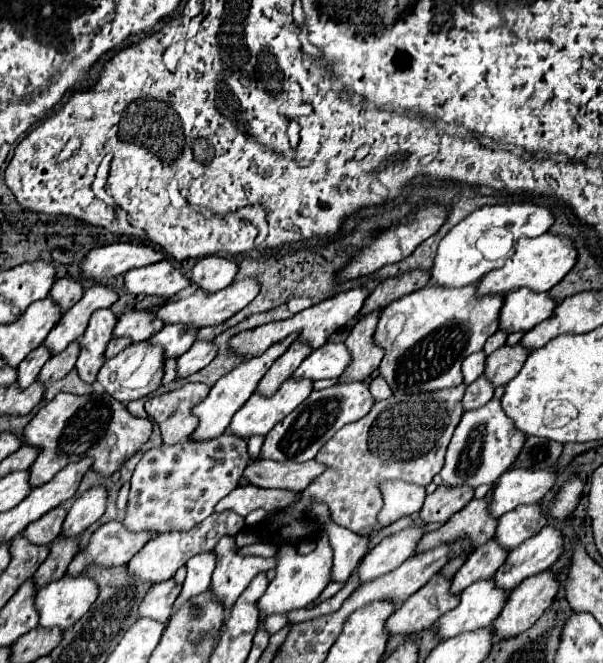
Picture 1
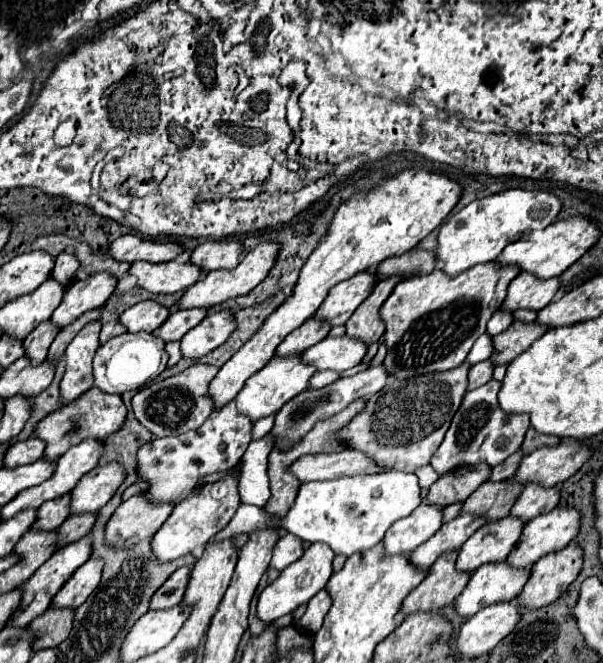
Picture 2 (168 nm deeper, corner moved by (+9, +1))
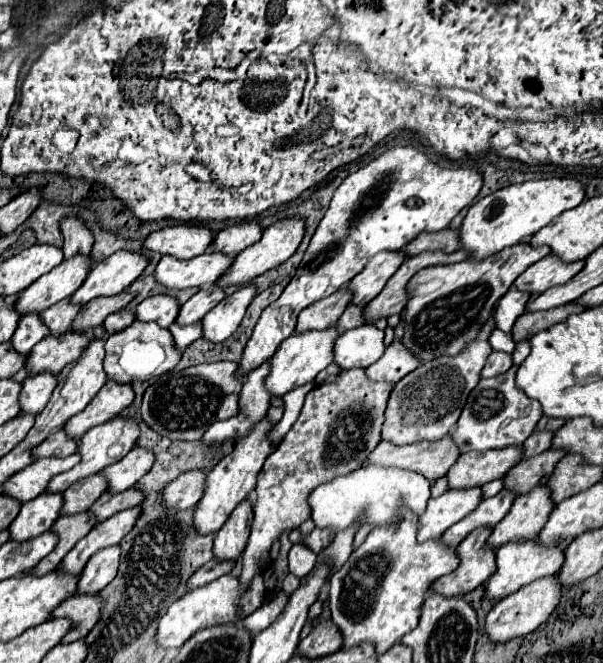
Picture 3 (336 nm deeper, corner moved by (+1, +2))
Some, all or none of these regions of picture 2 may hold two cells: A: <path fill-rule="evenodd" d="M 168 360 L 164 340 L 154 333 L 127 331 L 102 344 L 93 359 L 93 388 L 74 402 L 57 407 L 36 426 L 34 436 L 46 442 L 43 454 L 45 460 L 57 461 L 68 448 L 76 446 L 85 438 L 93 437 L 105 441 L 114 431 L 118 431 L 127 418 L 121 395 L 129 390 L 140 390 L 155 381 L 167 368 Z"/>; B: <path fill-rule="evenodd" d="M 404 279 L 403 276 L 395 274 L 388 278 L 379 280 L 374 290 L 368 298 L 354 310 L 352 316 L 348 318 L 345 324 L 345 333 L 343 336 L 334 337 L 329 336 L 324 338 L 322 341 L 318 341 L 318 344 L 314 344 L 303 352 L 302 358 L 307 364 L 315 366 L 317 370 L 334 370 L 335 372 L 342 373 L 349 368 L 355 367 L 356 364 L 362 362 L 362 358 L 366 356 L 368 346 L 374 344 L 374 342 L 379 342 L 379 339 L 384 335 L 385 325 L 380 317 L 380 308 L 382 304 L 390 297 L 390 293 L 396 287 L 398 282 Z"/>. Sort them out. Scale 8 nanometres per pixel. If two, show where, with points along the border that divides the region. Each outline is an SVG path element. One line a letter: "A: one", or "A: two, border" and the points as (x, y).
A: two, border (94, 385), (108, 393), (120, 395)
B: two, border (344, 333), (351, 337), (357, 337), (368, 345)

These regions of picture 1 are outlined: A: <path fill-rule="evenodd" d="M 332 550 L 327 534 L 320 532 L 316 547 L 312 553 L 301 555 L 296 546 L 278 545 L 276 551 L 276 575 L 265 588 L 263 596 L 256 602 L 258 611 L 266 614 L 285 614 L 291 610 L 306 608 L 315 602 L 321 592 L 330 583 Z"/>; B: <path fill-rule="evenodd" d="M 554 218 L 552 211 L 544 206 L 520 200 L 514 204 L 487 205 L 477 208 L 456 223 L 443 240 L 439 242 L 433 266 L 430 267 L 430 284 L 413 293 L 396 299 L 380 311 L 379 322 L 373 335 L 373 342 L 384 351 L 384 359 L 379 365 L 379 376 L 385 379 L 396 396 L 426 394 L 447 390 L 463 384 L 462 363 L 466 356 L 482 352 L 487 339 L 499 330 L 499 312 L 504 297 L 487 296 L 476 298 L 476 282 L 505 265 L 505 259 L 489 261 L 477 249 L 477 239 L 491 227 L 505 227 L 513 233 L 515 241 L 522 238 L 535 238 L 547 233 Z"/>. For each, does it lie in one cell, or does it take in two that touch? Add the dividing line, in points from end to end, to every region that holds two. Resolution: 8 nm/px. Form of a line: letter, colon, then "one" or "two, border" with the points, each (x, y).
A: one
B: two, border (430, 284), (449, 288), (457, 288), (470, 283), (475, 284)

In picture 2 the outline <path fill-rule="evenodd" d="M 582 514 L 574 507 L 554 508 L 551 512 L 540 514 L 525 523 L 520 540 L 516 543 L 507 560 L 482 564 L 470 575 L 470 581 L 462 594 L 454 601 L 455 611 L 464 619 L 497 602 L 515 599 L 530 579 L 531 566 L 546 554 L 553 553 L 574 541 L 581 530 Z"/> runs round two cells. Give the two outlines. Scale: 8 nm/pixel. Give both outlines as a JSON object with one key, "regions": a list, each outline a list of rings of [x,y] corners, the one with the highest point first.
{"regions":[[[[562,505],[554,508],[551,512],[540,514],[536,518],[532,518],[530,522],[525,523],[520,540],[516,543],[510,555],[507,557],[508,563],[515,568],[528,568],[539,558],[543,558],[546,554],[553,553],[561,548],[569,545],[574,541],[581,530],[582,514],[574,507],[563,507]]],[[[507,560],[482,564],[454,601],[456,613],[467,619],[486,606],[517,598],[530,574],[531,569],[515,568]]]]}

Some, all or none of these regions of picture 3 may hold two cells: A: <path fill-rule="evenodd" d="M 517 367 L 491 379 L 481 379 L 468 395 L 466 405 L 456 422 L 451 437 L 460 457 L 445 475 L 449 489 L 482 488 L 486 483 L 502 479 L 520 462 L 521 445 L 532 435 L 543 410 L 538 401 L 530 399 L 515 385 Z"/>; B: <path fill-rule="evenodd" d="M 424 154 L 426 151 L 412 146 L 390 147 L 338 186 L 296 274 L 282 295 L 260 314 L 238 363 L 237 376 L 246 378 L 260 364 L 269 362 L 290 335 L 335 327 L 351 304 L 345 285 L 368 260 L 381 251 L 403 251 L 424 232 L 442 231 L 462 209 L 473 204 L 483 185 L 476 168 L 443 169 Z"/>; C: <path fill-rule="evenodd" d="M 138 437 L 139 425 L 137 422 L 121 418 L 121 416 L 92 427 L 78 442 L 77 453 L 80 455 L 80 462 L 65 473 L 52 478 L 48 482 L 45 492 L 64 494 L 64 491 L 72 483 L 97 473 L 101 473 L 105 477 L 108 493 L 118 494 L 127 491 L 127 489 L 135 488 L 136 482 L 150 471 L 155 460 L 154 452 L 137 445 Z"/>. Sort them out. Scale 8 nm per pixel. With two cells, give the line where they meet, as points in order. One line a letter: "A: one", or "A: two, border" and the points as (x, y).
A: two, border (520, 446), (510, 445), (488, 450), (470, 450), (461, 454)
B: two, border (344, 287), (340, 287), (324, 298), (309, 304), (296, 319), (295, 333)
C: two, border (137, 445), (116, 462), (108, 464), (101, 472)

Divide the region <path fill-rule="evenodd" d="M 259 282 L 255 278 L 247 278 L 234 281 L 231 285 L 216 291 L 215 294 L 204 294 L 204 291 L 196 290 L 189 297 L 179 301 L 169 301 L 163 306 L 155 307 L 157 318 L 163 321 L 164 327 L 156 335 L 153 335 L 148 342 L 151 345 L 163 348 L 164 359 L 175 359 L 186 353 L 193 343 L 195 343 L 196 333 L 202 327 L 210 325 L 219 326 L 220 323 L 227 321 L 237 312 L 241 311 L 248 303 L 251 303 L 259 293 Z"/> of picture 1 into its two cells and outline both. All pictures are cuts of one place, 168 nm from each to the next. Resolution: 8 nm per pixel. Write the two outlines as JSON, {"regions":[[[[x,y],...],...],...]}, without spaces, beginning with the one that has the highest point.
{"regions":[[[[247,278],[240,281],[234,281],[231,285],[216,291],[215,294],[204,294],[204,291],[196,290],[189,297],[182,298],[179,301],[169,301],[163,306],[155,307],[157,318],[163,321],[164,325],[180,324],[186,327],[201,329],[210,325],[219,326],[220,323],[227,321],[237,312],[241,311],[248,303],[251,303],[259,293],[259,282],[255,278]]],[[[180,324],[164,325],[148,342],[163,348],[164,359],[175,359],[186,353],[195,343],[197,328]]]]}

